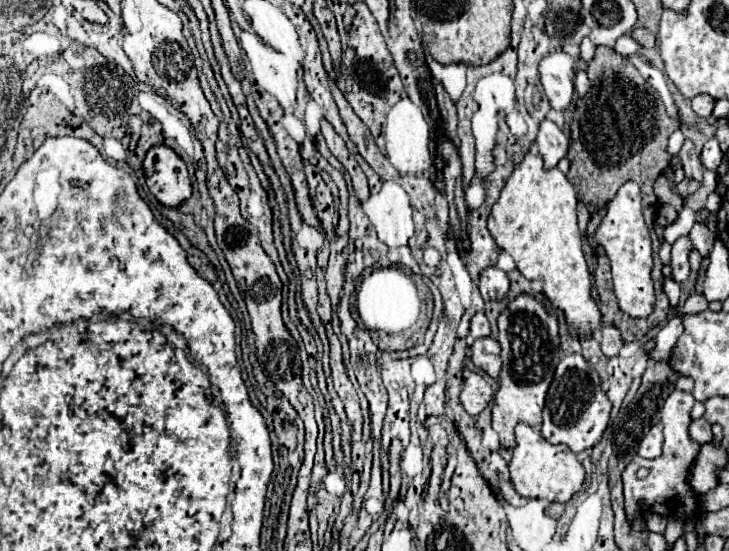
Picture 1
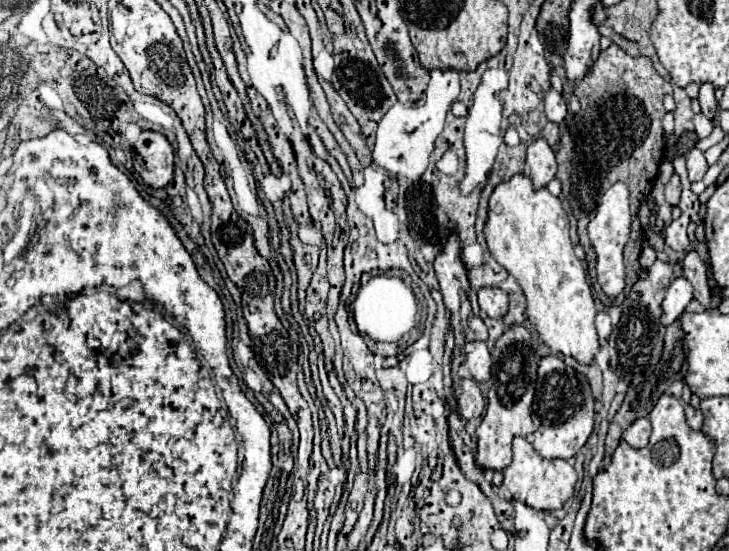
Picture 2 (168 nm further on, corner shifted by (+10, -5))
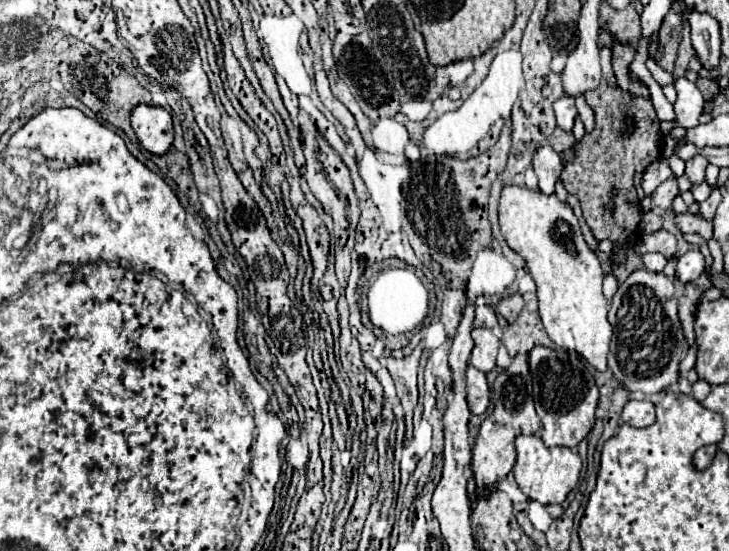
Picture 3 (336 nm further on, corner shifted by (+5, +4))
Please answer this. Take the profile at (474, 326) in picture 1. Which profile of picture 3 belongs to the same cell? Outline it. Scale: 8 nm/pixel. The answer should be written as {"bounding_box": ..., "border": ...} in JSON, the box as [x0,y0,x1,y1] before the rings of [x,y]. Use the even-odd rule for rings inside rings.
{"bounding_box":[475,305,497,327],"border":[[[481,305],[475,309],[475,327],[497,327],[497,315],[489,305]]]}

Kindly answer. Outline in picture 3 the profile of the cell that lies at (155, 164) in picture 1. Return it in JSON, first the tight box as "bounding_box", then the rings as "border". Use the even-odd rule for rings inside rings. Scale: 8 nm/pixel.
{"bounding_box":[131,105,173,155],"border":[[[137,105],[131,113],[131,125],[139,139],[139,145],[153,153],[165,155],[173,147],[173,123],[171,115],[161,107]]]}

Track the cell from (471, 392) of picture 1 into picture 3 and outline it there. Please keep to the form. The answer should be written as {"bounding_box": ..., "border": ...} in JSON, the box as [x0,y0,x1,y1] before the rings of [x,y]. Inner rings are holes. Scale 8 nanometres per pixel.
{"bounding_box":[467,365,489,415],"border":[[[471,365],[467,367],[467,401],[473,415],[481,415],[489,407],[489,385],[485,373]]]}

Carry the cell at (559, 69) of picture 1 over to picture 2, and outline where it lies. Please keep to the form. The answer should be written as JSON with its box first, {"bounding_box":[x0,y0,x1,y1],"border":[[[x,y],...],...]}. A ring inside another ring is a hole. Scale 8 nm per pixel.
{"bounding_box":[544,88,568,124],"border":[[[554,88],[546,94],[544,104],[546,104],[546,116],[548,116],[550,122],[560,124],[560,122],[566,118],[566,114],[568,114],[568,104],[566,104],[566,100],[564,100]]]}

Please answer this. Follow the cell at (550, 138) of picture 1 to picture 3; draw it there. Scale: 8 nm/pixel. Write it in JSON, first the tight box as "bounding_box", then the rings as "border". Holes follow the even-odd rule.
{"bounding_box":[533,145,561,195],"border":[[[543,145],[535,151],[533,169],[539,179],[539,189],[545,195],[551,195],[555,191],[555,181],[559,179],[559,171],[561,171],[561,155],[553,151],[551,145]]]}

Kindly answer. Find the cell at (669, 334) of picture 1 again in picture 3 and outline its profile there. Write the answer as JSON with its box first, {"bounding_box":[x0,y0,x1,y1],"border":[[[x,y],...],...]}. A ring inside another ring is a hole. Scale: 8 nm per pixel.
{"bounding_box":[675,249,705,285],"border":[[[693,249],[693,251],[685,253],[683,257],[679,257],[675,277],[679,279],[681,285],[689,285],[689,283],[693,283],[695,279],[699,279],[699,275],[701,275],[703,271],[705,271],[703,255],[701,255],[697,249]]]}

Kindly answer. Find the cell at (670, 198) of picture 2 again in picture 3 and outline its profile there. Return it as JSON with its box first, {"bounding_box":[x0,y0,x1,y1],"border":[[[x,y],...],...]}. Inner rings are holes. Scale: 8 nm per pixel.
{"bounding_box":[653,177,679,209],"border":[[[669,177],[667,181],[663,181],[655,193],[653,193],[653,201],[657,207],[661,209],[671,209],[673,199],[679,195],[679,187],[677,187],[677,177]]]}

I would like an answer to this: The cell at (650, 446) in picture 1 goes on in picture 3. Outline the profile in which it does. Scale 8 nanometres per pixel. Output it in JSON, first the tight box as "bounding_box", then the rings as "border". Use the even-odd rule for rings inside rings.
{"bounding_box":[621,401,656,429],"border":[[[629,401],[621,413],[621,419],[637,429],[649,427],[656,421],[655,405],[651,401]]]}

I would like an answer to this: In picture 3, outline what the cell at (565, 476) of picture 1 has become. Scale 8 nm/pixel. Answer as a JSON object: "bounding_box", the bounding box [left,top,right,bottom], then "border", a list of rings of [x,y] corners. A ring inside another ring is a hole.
{"bounding_box":[513,435,581,505],"border":[[[519,435],[515,439],[517,447],[517,461],[513,467],[513,475],[521,491],[543,505],[547,503],[563,503],[571,489],[579,483],[581,473],[581,459],[577,453],[573,453],[569,447],[545,447],[541,437],[537,435]]]}

